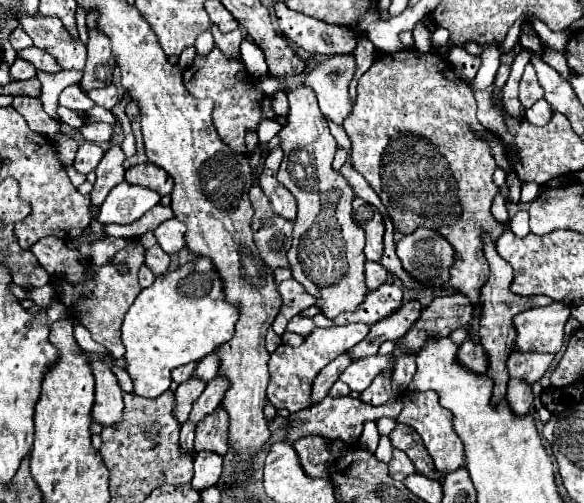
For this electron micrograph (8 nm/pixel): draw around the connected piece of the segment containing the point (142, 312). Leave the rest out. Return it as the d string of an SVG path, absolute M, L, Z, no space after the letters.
M196 259L176 271L168 271L156 281L142 289L140 295L130 305L122 321L122 343L126 347L126 371L134 383L134 393L142 397L158 397L162 395L172 383L172 369L184 363L196 361L198 357L206 357L216 347L226 343L234 335L234 325L238 321L238 307L226 303L222 295L222 281L214 271L210 259Z

